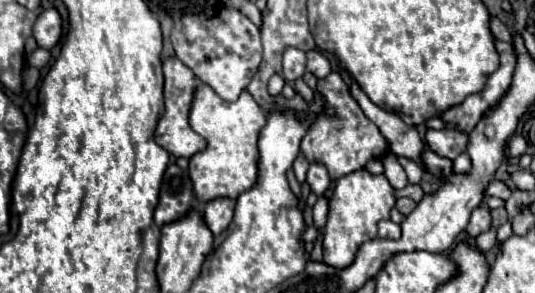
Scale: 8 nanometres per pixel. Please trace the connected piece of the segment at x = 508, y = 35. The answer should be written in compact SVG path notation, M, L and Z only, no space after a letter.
M492 18L492 22L490 22L490 28L492 28L492 34L496 36L496 40L502 40L502 42L508 42L508 44L512 44L514 42L514 36L512 36L512 32L506 28L506 24L502 24L498 18Z

